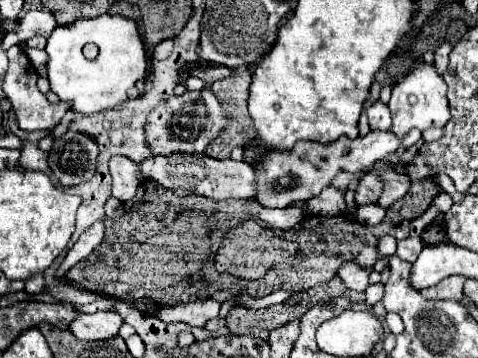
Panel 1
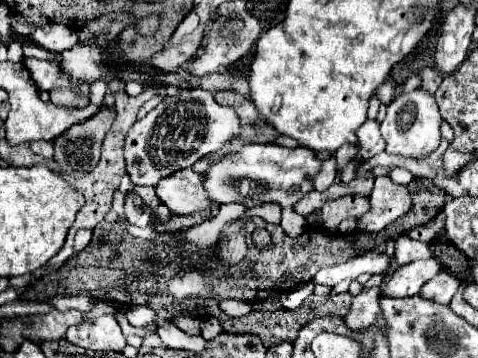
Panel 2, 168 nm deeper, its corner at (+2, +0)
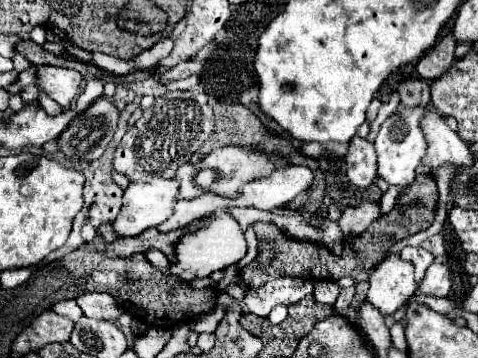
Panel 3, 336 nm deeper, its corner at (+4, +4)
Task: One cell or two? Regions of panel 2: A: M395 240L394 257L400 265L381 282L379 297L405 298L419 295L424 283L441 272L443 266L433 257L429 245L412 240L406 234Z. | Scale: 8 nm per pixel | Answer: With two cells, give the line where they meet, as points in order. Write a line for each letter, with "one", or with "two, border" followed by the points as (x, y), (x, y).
A: two, border (432, 257), (414, 259), (400, 264)

